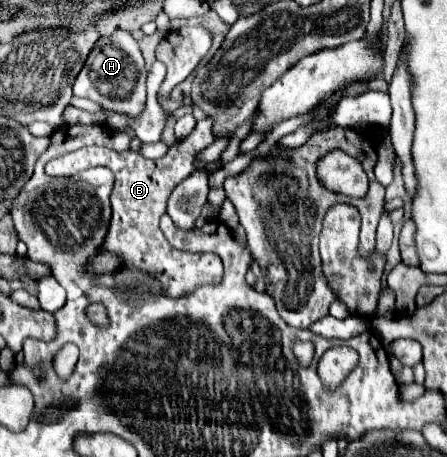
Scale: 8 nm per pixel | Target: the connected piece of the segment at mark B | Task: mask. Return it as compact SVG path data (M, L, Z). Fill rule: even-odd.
M203 118L197 122L197 126L187 138L177 140L169 148L169 152L159 160L143 158L137 152L115 152L109 148L89 146L89 148L81 148L71 154L65 154L57 158L57 162L51 160L45 170L49 176L75 176L77 172L83 172L93 166L107 166L115 174L115 188L111 194L113 218L111 218L111 228L105 238L105 244L101 246L101 252L121 254L123 266L133 266L157 276L167 296L183 296L185 292L191 292L197 286L219 284L224 271L223 264L216 254L181 252L169 246L163 232L159 230L159 218L165 214L169 192L181 180L191 176L197 168L203 168L207 172L219 170L219 162L197 160L197 154L203 148L211 146L213 140L215 140L213 120Z

